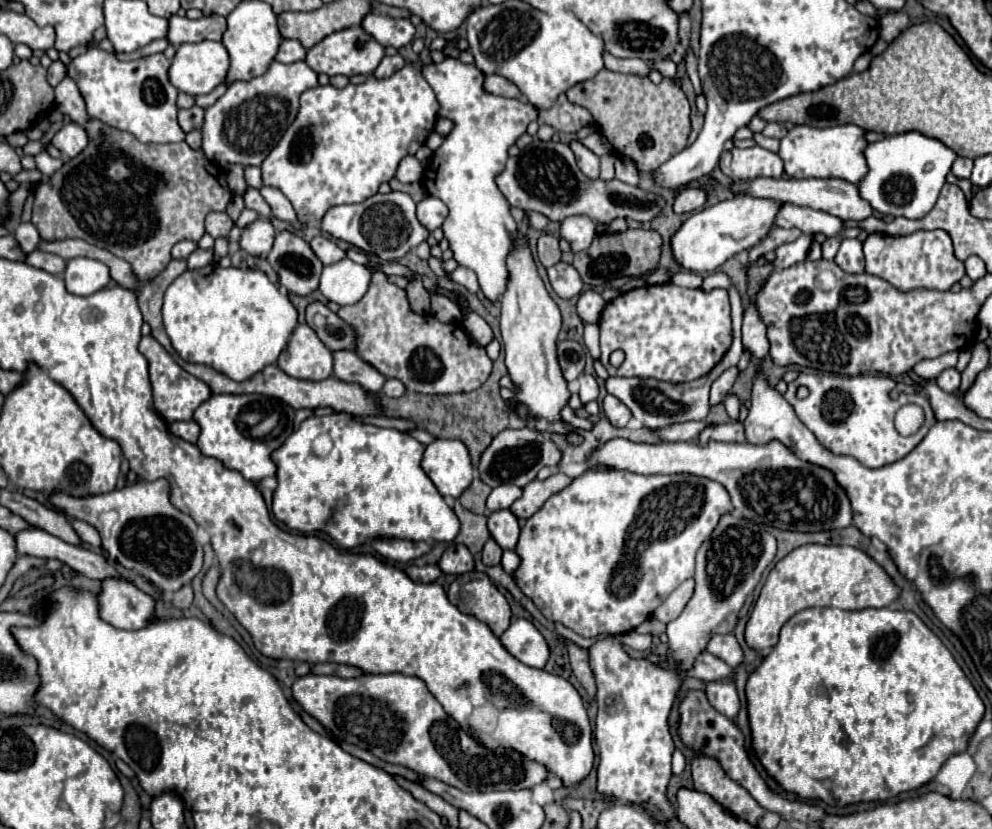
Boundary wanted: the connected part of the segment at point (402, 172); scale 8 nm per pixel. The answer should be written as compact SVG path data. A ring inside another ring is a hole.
M407 155L399 167L397 167L397 175L395 175L401 183L417 183L423 177L423 167L419 163L419 159L415 155Z

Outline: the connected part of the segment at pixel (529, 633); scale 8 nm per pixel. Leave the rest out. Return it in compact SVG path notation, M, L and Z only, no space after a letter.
M527 619L513 621L499 639L503 647L521 663L535 667L535 669L545 667L549 659L549 645L531 621Z

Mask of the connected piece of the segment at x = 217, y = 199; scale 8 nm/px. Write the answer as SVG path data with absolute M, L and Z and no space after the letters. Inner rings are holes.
M65 77L55 87L55 109L67 115L73 123L81 125L89 135L89 145L71 161L65 161L51 177L39 183L33 205L33 225L37 227L41 241L57 239L85 239L95 247L103 247L113 255L125 259L137 281L147 283L161 273L171 261L171 247L183 239L199 241L205 235L205 215L211 211L225 211L231 201L225 171L213 167L203 151L193 151L185 141L181 143L141 143L127 131L117 131L93 119L85 111L85 101L71 77Z

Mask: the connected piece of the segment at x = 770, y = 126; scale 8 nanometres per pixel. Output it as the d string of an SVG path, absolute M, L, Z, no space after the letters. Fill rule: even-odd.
M767 123L767 127L763 129L765 137L775 137L775 139L783 139L787 135L787 129L781 123Z

